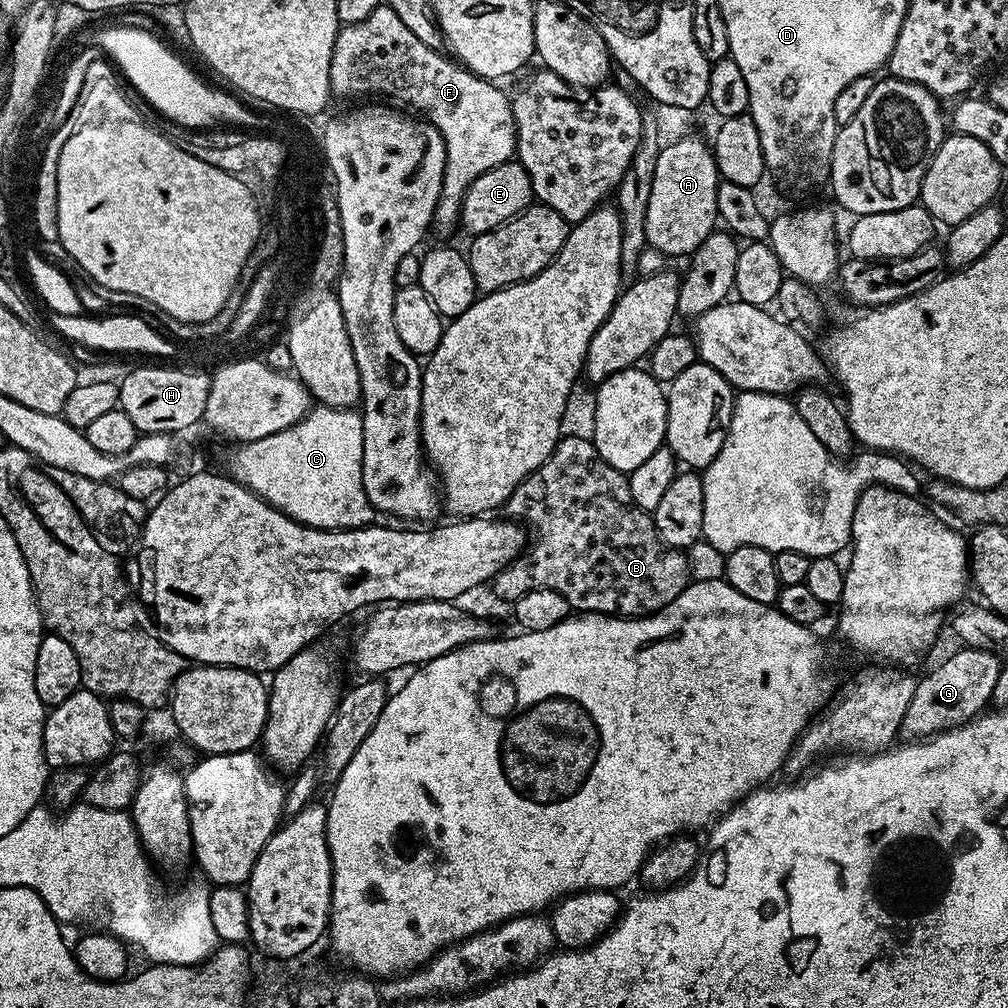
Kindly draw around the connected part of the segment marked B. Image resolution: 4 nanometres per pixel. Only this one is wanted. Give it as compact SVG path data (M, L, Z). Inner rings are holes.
M561 435L560 441L556 443L556 448L550 454L550 458L546 458L546 462L542 462L542 466L538 466L538 470L531 472L516 487L514 494L510 494L506 511L508 511L507 515L509 517L523 522L529 529L531 529L530 527L536 528L536 541L533 544L531 541L527 545L526 550L521 552L515 560L510 561L490 582L490 589L492 588L493 594L498 599L505 600L508 606L515 605L516 600L522 598L522 594L530 594L530 590L546 590L549 588L558 594L562 594L562 598L566 598L569 609L575 610L577 613L599 614L617 618L639 618L656 612L659 608L664 608L670 602L674 602L674 598L678 598L678 594L682 594L682 590L690 582L690 561L687 555L681 549L668 548L660 541L656 524L652 521L652 513L642 510L634 502L634 498L628 489L627 475L618 470L614 470L614 466L606 463L602 458L602 454L598 454L596 445L592 443L587 435Z

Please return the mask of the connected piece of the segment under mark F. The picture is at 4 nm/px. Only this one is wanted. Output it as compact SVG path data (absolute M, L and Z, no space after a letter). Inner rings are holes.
M387 6L376 8L362 22L341 27L334 42L334 54L330 58L330 86L333 97L339 96L385 96L400 104L409 104L413 113L419 114L433 124L442 134L446 162L440 201L436 203L435 227L456 228L460 218L460 204L464 192L476 178L494 170L494 166L509 163L516 156L516 119L512 113L509 93L504 93L493 81L475 76L455 59L443 56L443 51L426 46L414 33L406 30L402 18Z

